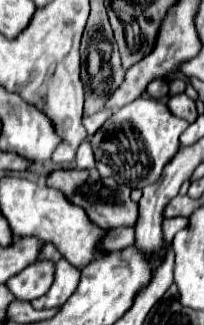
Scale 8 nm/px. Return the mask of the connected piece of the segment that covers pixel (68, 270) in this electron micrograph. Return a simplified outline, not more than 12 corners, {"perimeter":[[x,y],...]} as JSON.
{"perimeter":[[61,258],[49,292],[33,308],[63,305],[75,292],[80,270]]}

